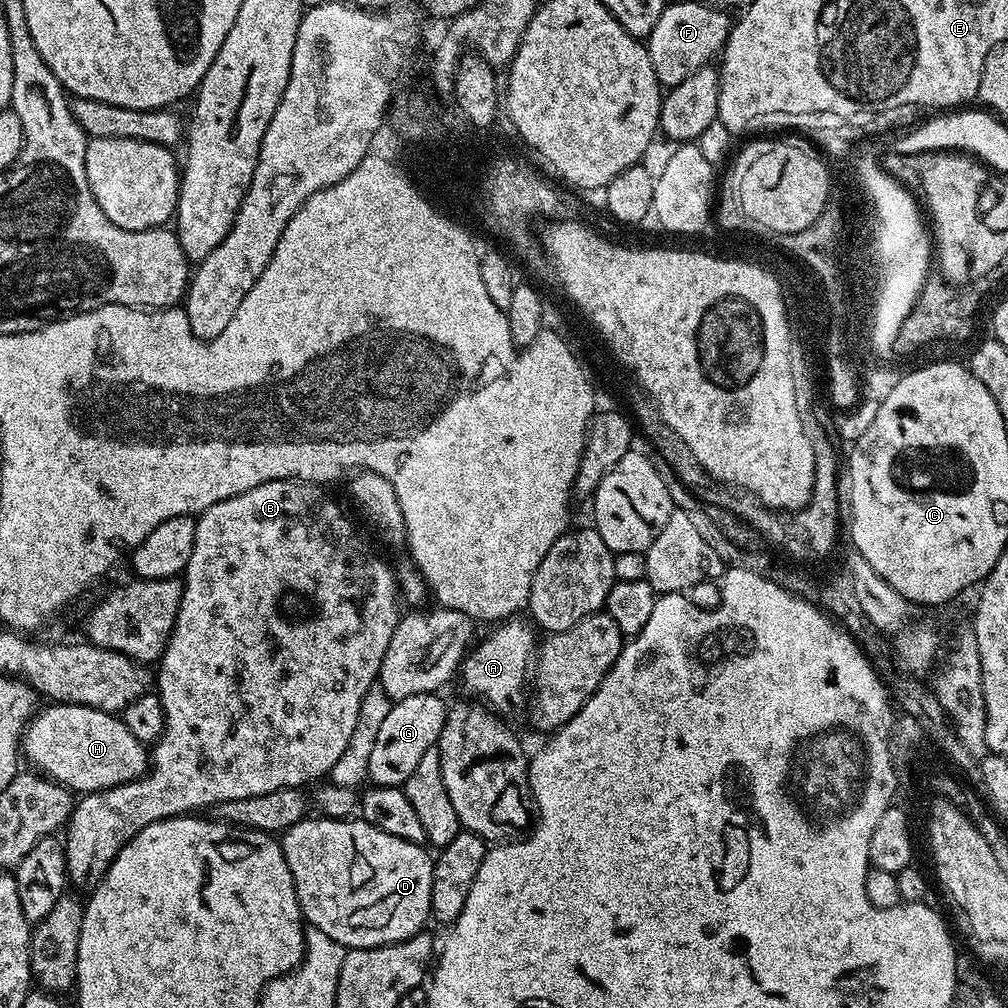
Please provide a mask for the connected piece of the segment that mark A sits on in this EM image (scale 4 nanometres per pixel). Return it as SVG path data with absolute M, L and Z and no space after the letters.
M508 618L497 623L500 625L480 645L477 643L471 649L462 663L464 688L468 691L465 693L500 714L510 711L515 704L525 703L526 681L530 676L530 665L533 663L534 649L538 644L533 625L528 622L523 624L516 619L520 618Z

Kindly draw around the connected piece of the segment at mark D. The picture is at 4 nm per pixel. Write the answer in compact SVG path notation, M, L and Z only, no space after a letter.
M305 818L294 822L279 837L280 849L286 858L286 866L290 866L290 874L296 883L296 897L300 903L300 915L311 927L322 930L322 934L327 934L329 938L334 938L334 942L341 944L346 950L349 948L377 948L383 944L397 944L406 938L416 936L425 927L424 923L429 923L432 907L430 906L430 882L432 881L433 857L429 849L423 843L415 844L413 841L407 841L406 838L395 837L394 834L388 834L378 826L368 824L361 818L347 819L329 819Z

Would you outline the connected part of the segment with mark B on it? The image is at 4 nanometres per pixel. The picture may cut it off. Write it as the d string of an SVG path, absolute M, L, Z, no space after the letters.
M275 480L274 482L266 482L254 486L250 490L246 490L237 496L226 498L222 502L218 502L214 506L210 506L205 512L199 513L196 520L196 534L194 540L194 554L190 554L190 562L183 570L182 583L184 585L184 593L182 594L182 602L180 609L176 615L176 621L172 627L172 633L168 635L168 645L164 648L164 655L158 661L158 695L162 706L164 707L164 733L160 739L156 741L150 752L150 767L144 775L139 776L136 780L131 780L125 784L119 784L113 788L107 788L101 792L90 792L81 795L75 801L72 814L68 817L66 825L66 833L63 837L64 853L66 854L66 862L68 863L68 878L74 885L77 884L85 890L91 889L100 883L100 879L104 877L104 873L108 871L109 866L114 862L114 858L118 858L118 854L133 840L140 831L146 826L150 826L159 820L168 820L171 816L183 816L185 814L197 813L200 809L209 806L215 806L222 802L228 802L234 798L254 798L254 794L270 794L270 790L278 790L279 788L300 788L304 786L307 780L311 782L319 781L321 778L327 777L331 768L342 752L346 750L346 746L350 743L350 736L354 732L354 726L357 725L358 712L362 707L363 696L370 688L377 683L380 667L382 666L382 658L386 655L386 650L390 644L390 638L394 635L395 627L398 626L402 617L402 597L398 591L398 576L392 568L360 537L358 529L352 525L352 520L346 513L340 509L340 504L332 496L327 496L325 489L318 484L308 484L305 480Z

